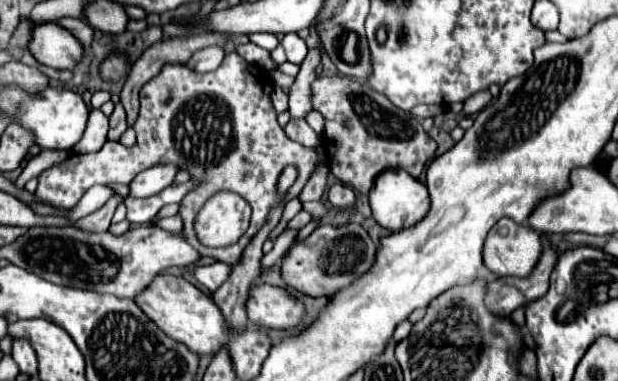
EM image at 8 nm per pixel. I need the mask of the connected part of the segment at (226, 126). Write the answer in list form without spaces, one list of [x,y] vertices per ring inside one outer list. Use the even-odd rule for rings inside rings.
[[[235,52],[227,54],[221,66],[209,74],[193,74],[187,66],[169,64],[139,92],[141,110],[133,124],[137,144],[125,148],[107,140],[97,152],[69,156],[61,164],[55,164],[39,174],[35,198],[51,208],[69,210],[75,208],[81,196],[95,184],[131,184],[133,178],[149,166],[155,166],[157,162],[173,162],[187,168],[193,178],[201,180],[201,186],[181,200],[179,210],[189,244],[193,244],[201,256],[211,256],[225,264],[237,262],[241,256],[241,246],[245,246],[245,242],[257,234],[257,226],[265,222],[265,214],[269,212],[273,198],[277,198],[277,178],[287,162],[293,162],[301,176],[301,182],[289,190],[289,200],[305,188],[313,172],[323,162],[315,150],[293,142],[279,128],[277,114],[269,98],[271,92],[273,84],[269,74],[263,68],[245,62]],[[221,190],[235,192],[249,202],[253,210],[251,222],[247,232],[233,246],[209,248],[199,242],[195,234],[195,220],[203,204]]]

